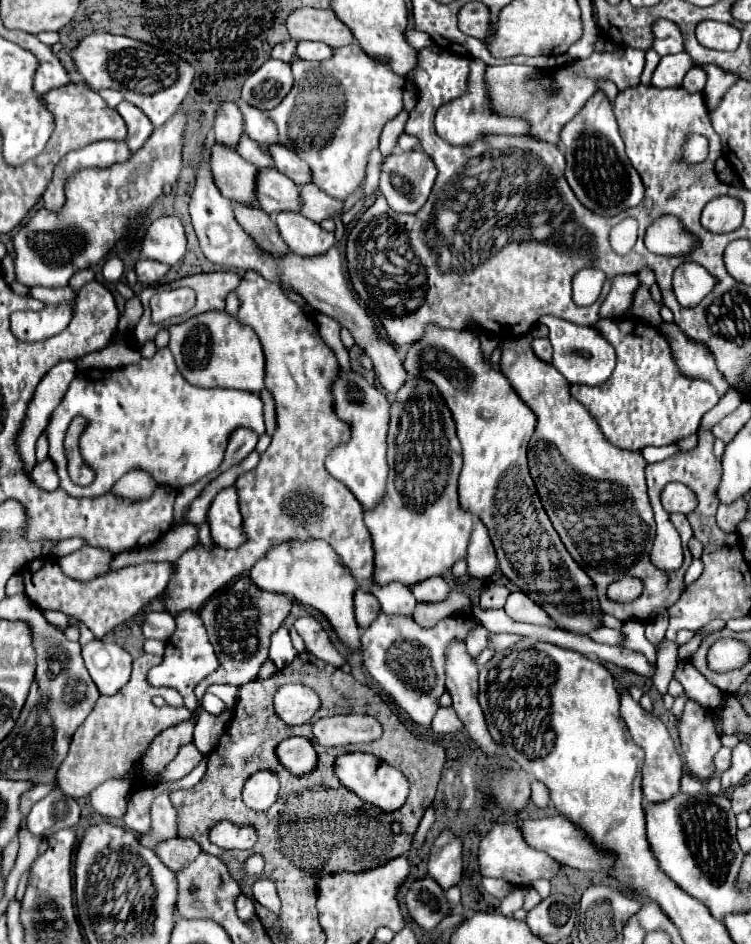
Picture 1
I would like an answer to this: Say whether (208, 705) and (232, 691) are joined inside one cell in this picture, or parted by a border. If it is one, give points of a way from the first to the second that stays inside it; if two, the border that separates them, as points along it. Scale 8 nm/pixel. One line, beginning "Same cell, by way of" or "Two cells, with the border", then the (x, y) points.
Two cells, with the border (208, 692), (211, 692), (213, 695), (216, 695), (217, 697), (220, 697), (228, 705), (228, 708)

